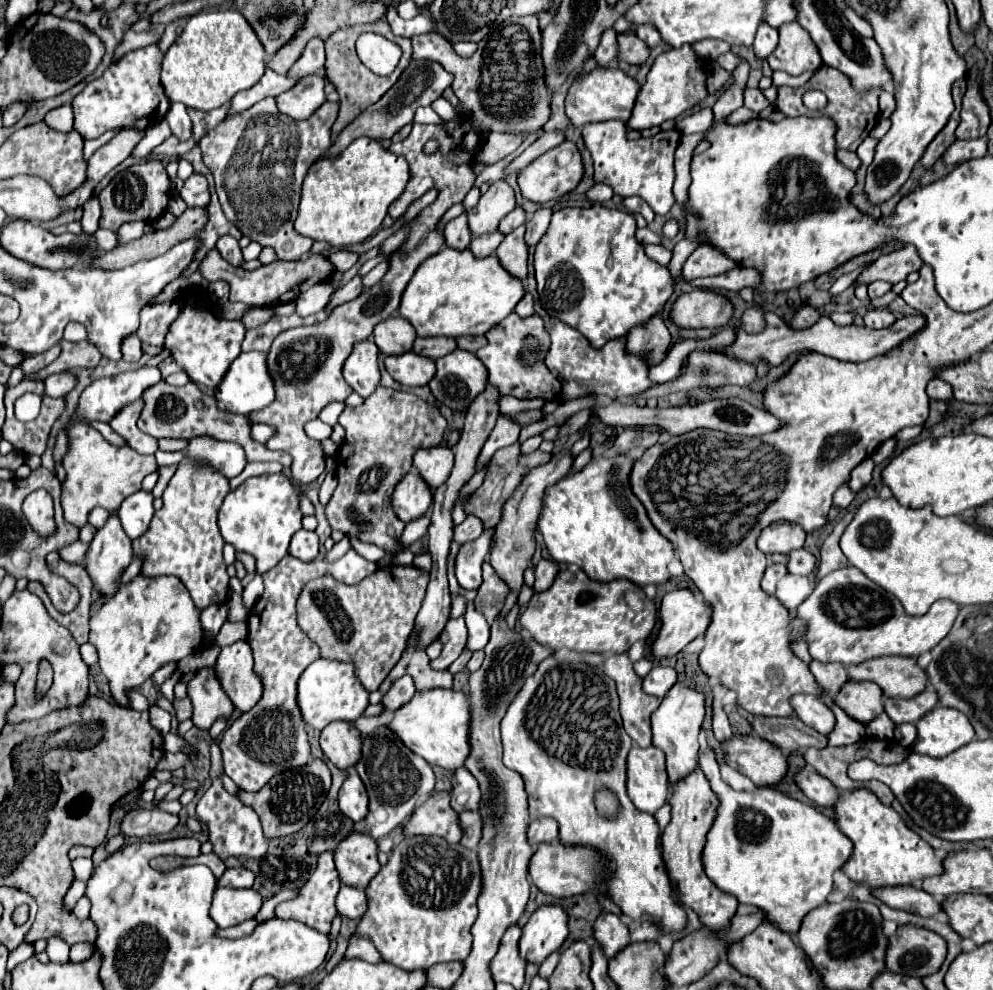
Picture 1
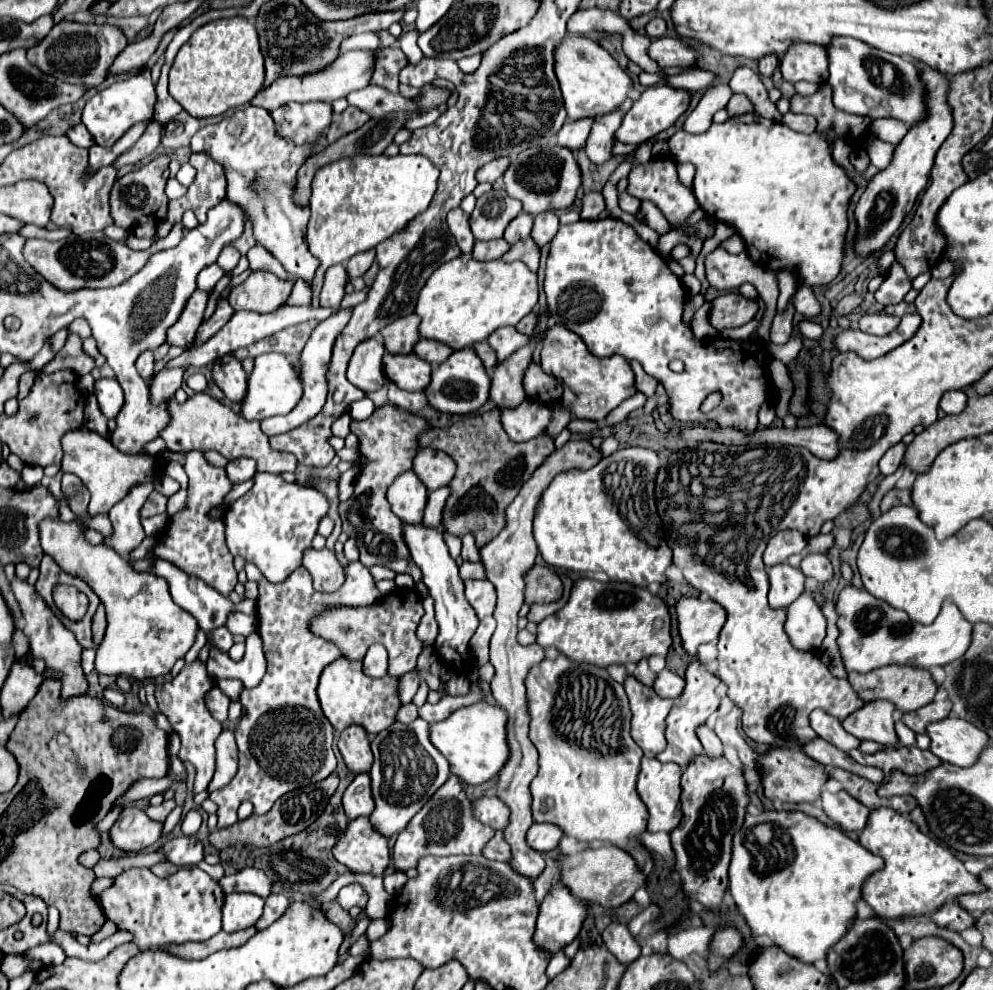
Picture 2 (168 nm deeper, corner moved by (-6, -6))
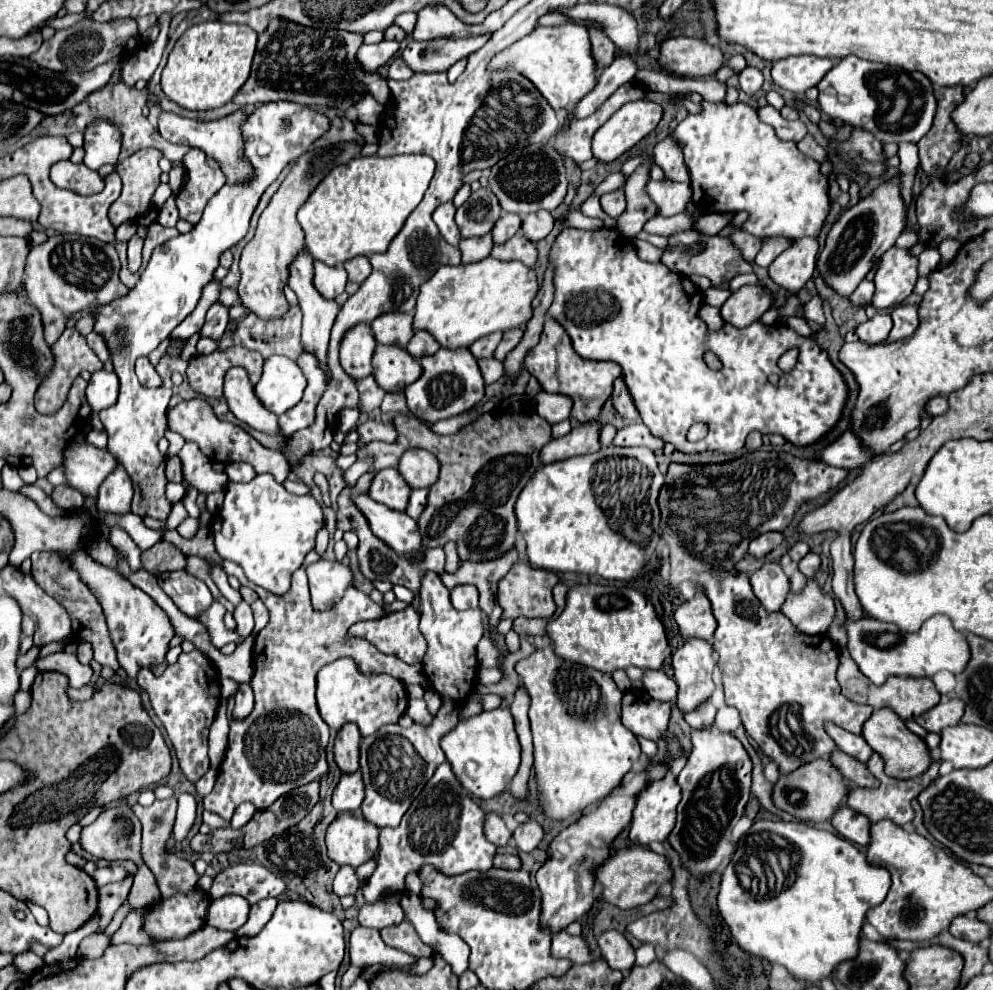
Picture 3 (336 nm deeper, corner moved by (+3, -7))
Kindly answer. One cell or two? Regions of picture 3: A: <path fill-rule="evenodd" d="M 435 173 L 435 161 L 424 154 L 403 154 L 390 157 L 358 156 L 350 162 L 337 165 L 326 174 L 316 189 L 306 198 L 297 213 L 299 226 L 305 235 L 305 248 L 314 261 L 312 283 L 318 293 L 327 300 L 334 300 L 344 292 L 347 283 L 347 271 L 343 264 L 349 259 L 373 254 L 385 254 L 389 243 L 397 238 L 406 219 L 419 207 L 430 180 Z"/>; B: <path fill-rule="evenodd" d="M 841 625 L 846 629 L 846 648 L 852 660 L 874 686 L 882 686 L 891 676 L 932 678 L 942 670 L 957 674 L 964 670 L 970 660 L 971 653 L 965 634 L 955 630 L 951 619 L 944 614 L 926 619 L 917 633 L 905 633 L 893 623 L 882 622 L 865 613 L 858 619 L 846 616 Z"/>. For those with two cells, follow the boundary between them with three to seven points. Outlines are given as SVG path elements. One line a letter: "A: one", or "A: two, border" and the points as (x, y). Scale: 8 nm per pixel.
A: two, border (315, 260), (320, 260), (330, 266), (342, 265)
B: one

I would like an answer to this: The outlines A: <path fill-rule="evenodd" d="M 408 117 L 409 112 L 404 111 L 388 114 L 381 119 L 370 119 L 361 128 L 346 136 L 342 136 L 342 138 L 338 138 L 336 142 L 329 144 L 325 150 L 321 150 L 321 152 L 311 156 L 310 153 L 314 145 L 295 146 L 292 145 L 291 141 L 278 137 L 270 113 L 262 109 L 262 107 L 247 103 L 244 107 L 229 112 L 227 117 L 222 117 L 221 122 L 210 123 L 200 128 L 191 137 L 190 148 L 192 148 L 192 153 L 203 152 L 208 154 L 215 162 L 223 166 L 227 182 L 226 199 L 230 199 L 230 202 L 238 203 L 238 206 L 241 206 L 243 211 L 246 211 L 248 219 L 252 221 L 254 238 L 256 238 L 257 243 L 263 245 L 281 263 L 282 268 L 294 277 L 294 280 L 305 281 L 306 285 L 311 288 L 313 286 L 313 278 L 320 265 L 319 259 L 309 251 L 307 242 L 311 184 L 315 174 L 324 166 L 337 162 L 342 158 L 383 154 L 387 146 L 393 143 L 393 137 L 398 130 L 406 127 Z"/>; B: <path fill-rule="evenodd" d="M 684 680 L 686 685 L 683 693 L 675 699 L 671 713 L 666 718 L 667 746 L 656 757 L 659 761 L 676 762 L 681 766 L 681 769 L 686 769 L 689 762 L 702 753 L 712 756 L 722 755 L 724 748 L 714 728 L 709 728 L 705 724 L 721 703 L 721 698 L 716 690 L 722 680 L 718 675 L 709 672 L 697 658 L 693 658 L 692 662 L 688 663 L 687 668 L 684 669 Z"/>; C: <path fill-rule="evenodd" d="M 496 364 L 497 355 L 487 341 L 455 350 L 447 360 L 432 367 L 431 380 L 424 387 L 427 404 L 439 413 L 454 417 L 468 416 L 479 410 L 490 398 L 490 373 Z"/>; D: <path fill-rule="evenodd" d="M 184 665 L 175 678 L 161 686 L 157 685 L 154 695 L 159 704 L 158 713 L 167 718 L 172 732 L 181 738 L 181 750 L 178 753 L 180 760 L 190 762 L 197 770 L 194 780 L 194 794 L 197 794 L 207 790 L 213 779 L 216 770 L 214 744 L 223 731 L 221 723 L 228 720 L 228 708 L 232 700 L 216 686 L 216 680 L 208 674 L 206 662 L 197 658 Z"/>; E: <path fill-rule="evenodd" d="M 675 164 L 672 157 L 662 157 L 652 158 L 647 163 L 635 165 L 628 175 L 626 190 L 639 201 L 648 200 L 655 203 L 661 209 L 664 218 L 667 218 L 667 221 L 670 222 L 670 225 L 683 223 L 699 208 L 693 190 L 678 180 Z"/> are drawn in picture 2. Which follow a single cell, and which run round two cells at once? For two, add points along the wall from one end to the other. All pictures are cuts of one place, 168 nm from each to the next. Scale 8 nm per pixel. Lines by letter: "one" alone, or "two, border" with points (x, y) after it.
A: two, border (310, 156), (296, 171), (292, 196), (300, 205), (308, 206)
B: two, border (704, 723), (695, 731), (704, 752)
C: two, border (473, 347), (472, 349), (489, 373)
D: two, border (215, 686), (205, 695), (205, 705), (220, 723)
E: one

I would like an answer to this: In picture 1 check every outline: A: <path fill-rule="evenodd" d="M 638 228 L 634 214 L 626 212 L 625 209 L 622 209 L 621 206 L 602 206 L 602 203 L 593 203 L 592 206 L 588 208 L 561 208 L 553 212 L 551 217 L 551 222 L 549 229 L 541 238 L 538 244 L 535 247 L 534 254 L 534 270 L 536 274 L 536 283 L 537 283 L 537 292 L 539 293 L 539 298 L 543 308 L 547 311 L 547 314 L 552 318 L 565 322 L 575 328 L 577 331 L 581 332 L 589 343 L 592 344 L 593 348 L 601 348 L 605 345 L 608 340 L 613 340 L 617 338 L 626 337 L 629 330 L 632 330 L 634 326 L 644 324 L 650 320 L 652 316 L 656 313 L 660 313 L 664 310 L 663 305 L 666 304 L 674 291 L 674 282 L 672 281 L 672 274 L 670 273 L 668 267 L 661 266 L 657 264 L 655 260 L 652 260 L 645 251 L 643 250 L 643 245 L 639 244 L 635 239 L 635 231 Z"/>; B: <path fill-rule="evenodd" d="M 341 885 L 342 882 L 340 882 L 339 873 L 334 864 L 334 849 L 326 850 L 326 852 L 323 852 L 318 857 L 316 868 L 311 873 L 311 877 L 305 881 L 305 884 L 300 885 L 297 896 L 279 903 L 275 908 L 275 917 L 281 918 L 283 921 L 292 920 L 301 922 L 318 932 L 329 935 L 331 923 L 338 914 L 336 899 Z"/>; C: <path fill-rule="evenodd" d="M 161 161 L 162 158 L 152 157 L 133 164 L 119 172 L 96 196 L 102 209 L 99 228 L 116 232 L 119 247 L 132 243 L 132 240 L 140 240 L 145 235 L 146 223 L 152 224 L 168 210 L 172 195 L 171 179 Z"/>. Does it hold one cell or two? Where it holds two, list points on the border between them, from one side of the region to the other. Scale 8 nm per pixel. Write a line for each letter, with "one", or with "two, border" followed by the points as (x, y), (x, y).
A: one
B: one
C: two, border (145, 223), (141, 220), (128, 221), (123, 223), (116, 232)

